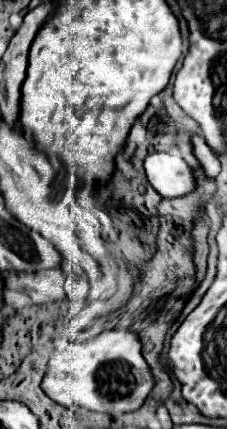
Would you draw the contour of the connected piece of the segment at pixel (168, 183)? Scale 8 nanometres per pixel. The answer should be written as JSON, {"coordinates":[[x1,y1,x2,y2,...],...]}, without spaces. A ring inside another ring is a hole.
{"coordinates":[[150,154,144,160,148,182,164,198,186,196,196,188,194,170,178,154]]}

